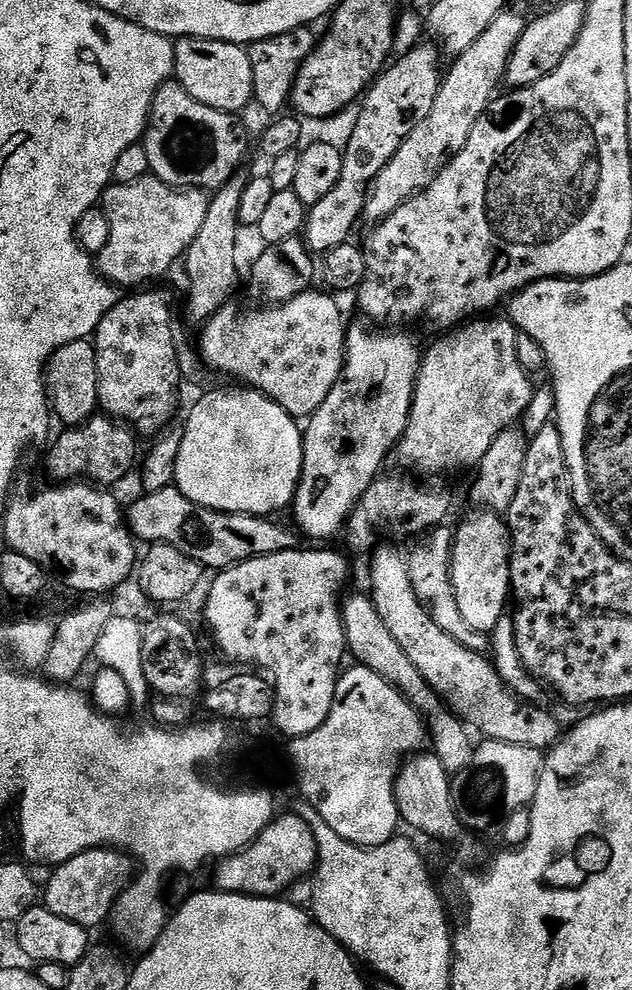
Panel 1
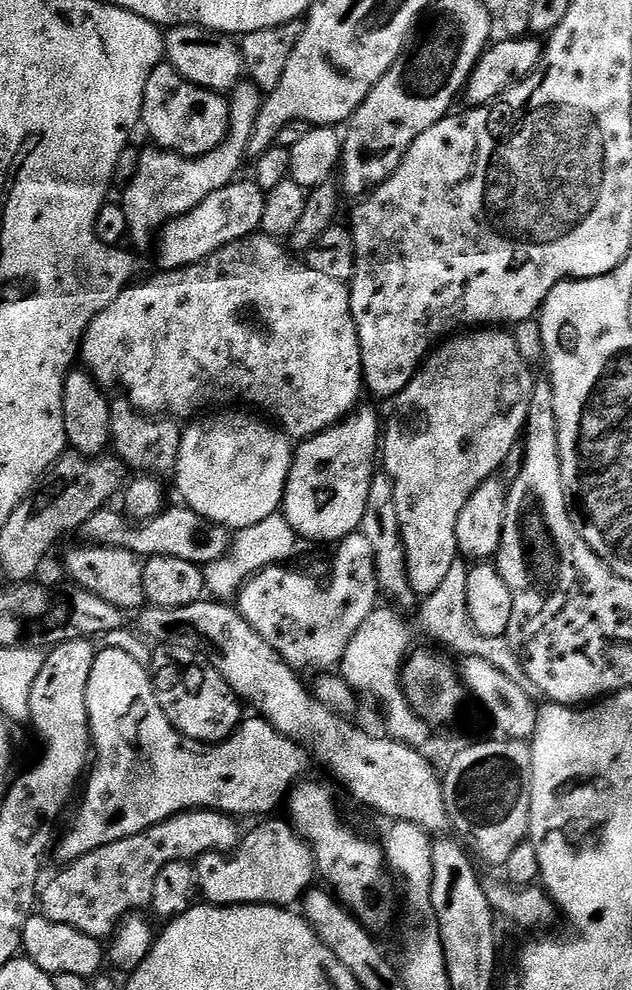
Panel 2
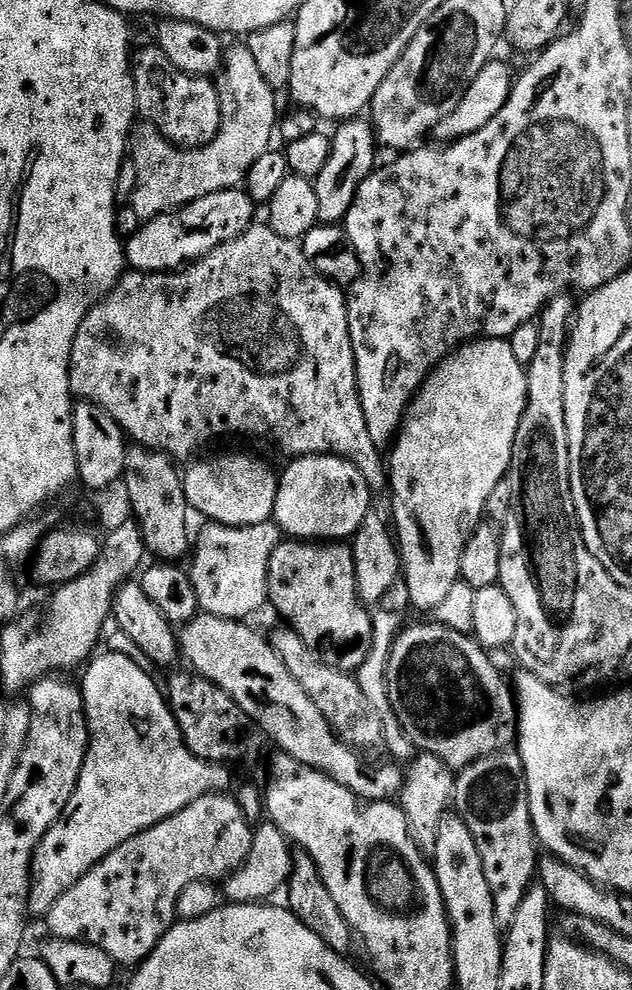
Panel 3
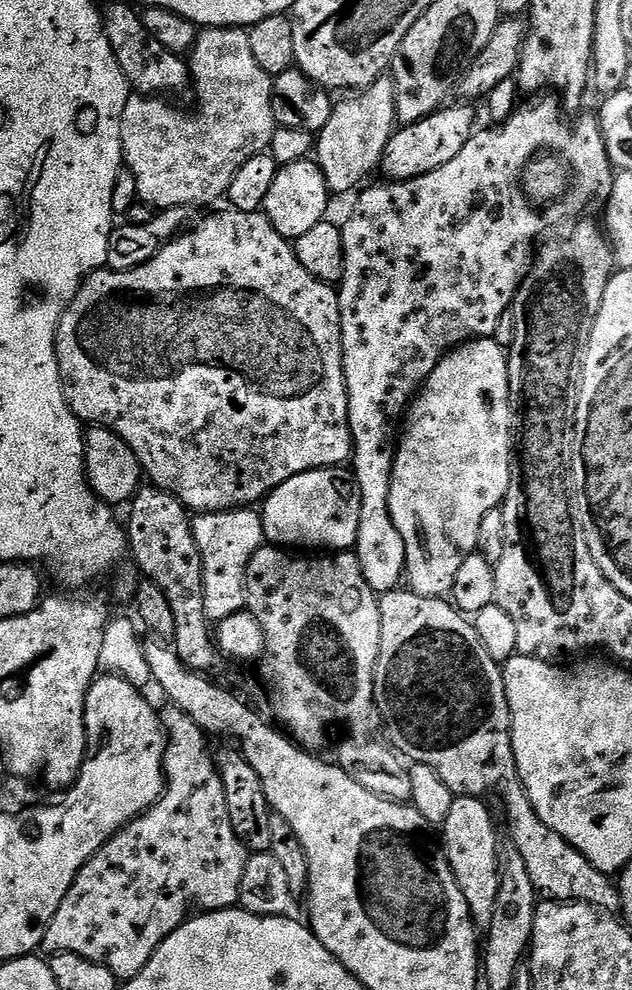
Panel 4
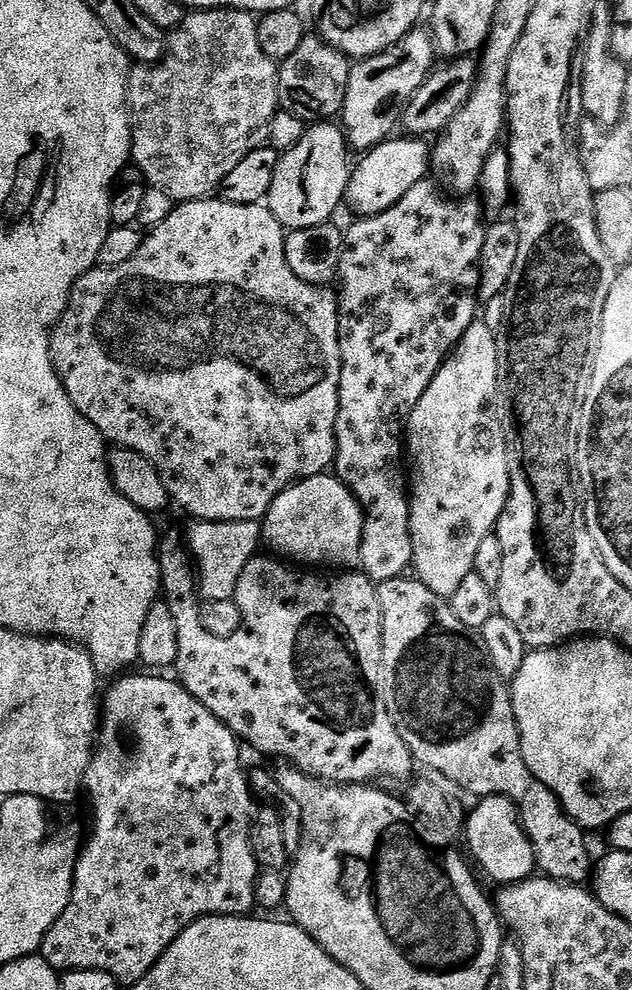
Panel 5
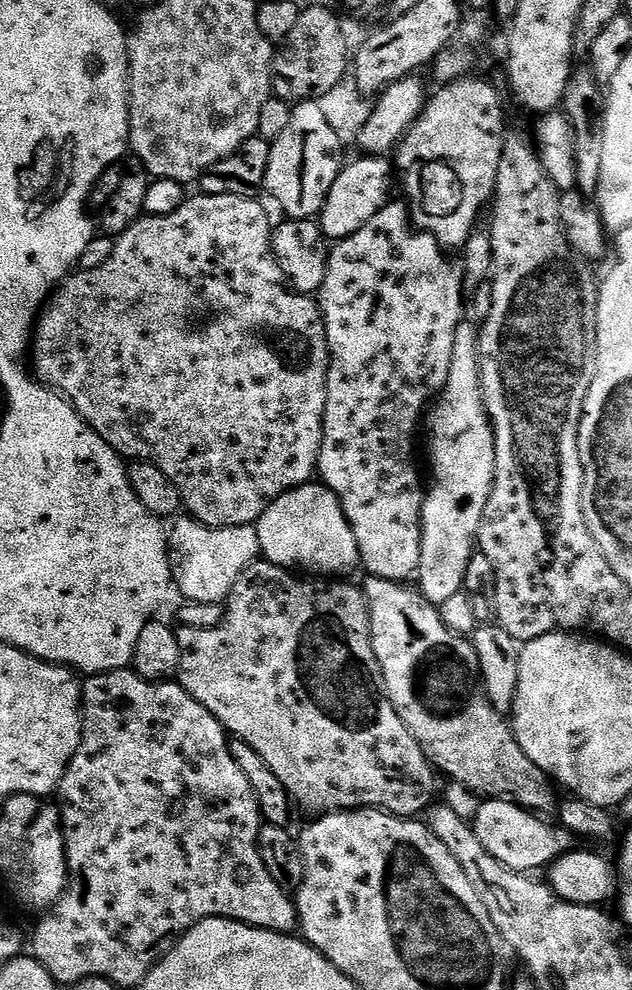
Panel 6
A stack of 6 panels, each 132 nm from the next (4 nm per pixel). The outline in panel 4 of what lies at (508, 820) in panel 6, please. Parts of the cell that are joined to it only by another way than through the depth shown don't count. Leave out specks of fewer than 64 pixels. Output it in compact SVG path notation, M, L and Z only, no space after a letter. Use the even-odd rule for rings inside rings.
M456 796L442 825L444 853L448 855L454 878L466 898L466 906L470 906L472 918L480 926L491 924L494 918L502 867L500 836L496 833L492 812L484 802L479 796Z

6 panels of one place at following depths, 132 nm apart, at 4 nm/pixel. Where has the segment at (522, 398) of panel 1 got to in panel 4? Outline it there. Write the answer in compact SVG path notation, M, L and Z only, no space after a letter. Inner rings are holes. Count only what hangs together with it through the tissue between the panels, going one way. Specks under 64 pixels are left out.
M477 338L469 340L447 352L434 366L432 373L424 381L418 395L411 401L406 412L408 425L403 425L396 445L396 461L392 467L392 482L390 484L390 518L394 518L394 526L398 526L398 534L402 534L402 542L406 542L406 584L413 592L423 596L447 597L454 586L455 574L462 567L463 560L477 551L479 531L482 518L488 512L499 509L503 505L512 477L512 462L514 459L514 405L510 398L508 385L508 354L505 345L499 344L496 338Z

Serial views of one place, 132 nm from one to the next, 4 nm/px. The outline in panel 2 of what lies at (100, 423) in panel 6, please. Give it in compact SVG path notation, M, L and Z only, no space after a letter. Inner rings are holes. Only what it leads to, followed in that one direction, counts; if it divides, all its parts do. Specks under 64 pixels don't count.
M253 234L246 236L238 241L232 241L228 245L222 246L212 256L206 257L205 260L198 261L196 264L192 264L185 268L180 268L176 271L161 271L158 276L153 280L148 280L145 284L139 284L139 282L133 283L131 286L125 288L124 293L114 301L114 303L106 309L104 313L96 317L94 322L90 322L90 326L86 330L83 340L80 341L80 350L78 353L79 359L84 360L83 367L86 369L89 376L105 390L111 390L111 388L120 387L123 395L128 401L136 408L139 408L141 412L145 414L167 414L169 417L175 418L180 422L188 422L193 418L199 417L201 414L207 413L209 410L224 410L229 406L240 406L236 404L249 404L252 409L257 413L263 414L265 417L271 418L289 437L295 438L307 438L310 436L316 436L320 432L324 432L327 428L333 428L334 425L339 424L341 420L345 420L347 416L353 415L357 411L358 405L356 403L360 400L360 392L362 393L362 373L360 371L360 343L358 342L358 334L356 333L356 323L352 317L352 294L347 283L331 280L325 278L322 274L318 274L318 270L309 268L307 263L303 259L297 258L287 247L284 248L279 239L265 236L263 234ZM383 470L377 471L372 478L366 514L358 530L369 540L370 546L374 549L374 562L381 593L385 597L389 596L393 600L391 601L393 605L401 604L404 608L410 607L412 603L415 605L418 597L410 582L406 546L402 542L402 526L398 526L398 502L394 502L392 479Z

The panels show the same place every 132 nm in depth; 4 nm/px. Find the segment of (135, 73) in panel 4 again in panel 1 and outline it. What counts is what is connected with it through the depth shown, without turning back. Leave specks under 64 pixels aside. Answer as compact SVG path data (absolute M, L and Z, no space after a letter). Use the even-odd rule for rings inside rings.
M178 82L163 84L152 103L150 127L142 137L147 156L150 157L151 175L181 190L219 190L231 182L241 171L244 159L248 156L248 136L240 125L241 117L231 112L214 110L210 106L202 106L198 98L190 95Z

